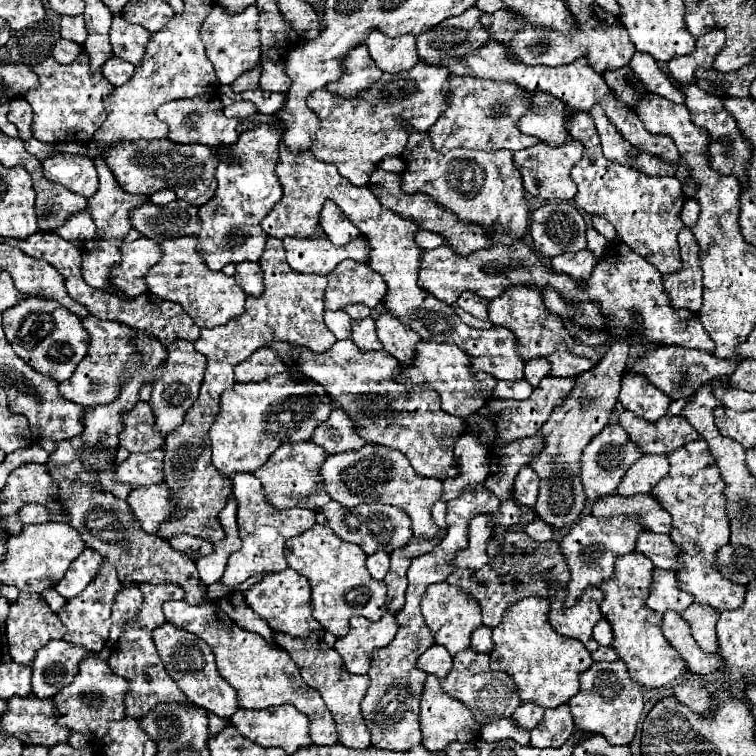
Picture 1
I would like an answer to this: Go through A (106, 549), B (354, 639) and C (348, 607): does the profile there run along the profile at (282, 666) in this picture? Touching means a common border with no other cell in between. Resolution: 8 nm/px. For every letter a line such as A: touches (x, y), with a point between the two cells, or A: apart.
A: touches (194, 604)
B: apart
C: apart

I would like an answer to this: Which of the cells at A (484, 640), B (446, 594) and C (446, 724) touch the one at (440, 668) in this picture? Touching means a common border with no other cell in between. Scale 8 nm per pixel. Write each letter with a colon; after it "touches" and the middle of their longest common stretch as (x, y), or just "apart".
A: apart
B: touches (445, 648)
C: touches (435, 676)

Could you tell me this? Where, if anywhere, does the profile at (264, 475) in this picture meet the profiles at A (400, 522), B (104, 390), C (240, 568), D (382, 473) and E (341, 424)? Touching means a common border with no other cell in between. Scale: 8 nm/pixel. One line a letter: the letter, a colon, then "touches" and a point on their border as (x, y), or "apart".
A: touches (323, 506)
B: apart
C: touches (270, 504)
D: touches (321, 479)
E: touches (319, 446)

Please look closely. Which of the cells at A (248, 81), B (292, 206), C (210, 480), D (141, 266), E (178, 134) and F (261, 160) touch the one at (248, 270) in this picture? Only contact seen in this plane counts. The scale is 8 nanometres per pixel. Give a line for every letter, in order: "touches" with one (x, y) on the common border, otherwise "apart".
A: apart
B: apart
C: touches (262, 281)
D: apart
E: apart
F: touches (247, 260)

